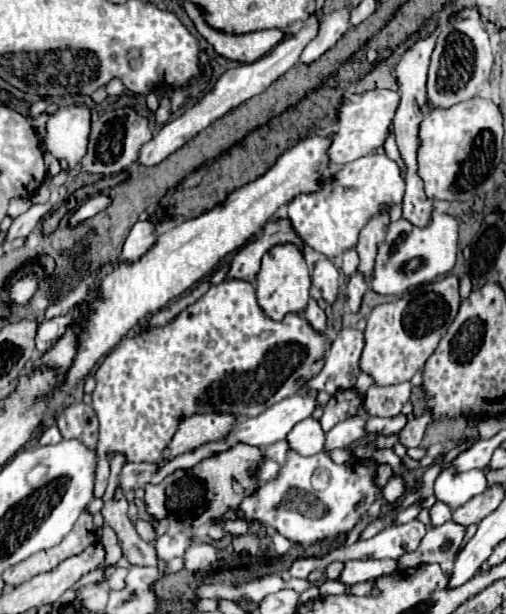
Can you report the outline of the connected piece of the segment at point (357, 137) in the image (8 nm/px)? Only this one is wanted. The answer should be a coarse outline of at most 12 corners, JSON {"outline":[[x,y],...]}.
{"outline":[[374,89],[338,111],[330,165],[378,151],[400,93]]}

